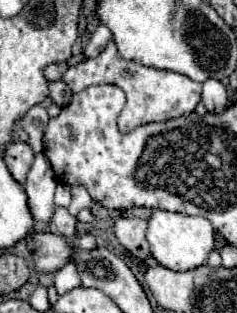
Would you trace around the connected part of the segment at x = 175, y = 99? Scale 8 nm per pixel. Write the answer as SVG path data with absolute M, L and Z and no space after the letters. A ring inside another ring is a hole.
M113 41L105 45L105 49L95 57L87 59L83 63L77 63L75 67L69 67L63 75L63 81L69 85L73 93L79 93L91 85L117 85L127 95L127 105L119 115L119 131L129 133L139 125L153 123L153 121L167 121L175 119L179 115L191 115L201 101L201 83L191 81L189 77L173 71L161 71L153 67L145 67L135 61L127 61L119 55Z

